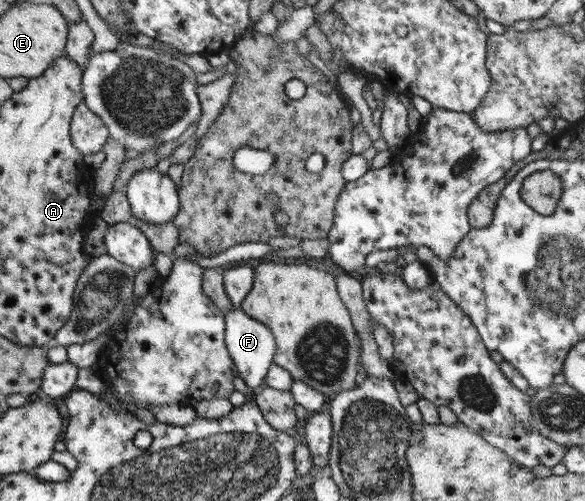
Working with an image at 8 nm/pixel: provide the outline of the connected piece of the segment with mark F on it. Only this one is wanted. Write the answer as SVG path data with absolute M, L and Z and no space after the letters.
M239 308L224 314L223 321L223 343L229 359L233 362L238 378L242 379L253 395L261 387L268 367L272 365L275 342L265 326L247 317Z

